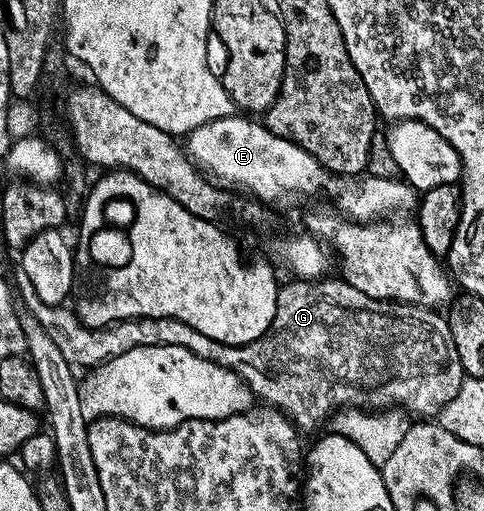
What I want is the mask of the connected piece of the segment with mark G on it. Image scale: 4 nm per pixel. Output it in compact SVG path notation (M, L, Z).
M24 277L18 279L17 294L21 300L23 297L26 311L38 320L60 349L61 356L75 368L94 368L101 362L129 352L129 348L176 346L193 352L193 356L201 356L201 360L209 360L221 368L232 370L246 382L256 399L264 398L268 407L278 408L284 415L290 416L299 428L314 424L315 406L319 405L402 408L412 415L419 414L415 416L438 415L443 406L449 404L457 392L461 392L465 377L461 356L457 356L457 344L453 344L450 321L444 315L443 318L439 315L442 313L425 306L412 306L409 302L382 302L373 296L365 296L365 292L357 292L357 288L353 288L342 277L331 277L284 281L279 288L273 324L264 337L244 346L226 346L197 332L197 328L189 328L189 324L172 318L126 318L105 329L93 329L80 321L72 307L45 304L33 284L29 284Z

